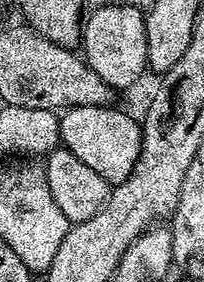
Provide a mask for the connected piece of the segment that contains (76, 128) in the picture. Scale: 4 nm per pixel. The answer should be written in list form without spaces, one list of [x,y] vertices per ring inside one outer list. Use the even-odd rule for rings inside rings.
[[[75,106],[60,115],[61,141],[87,168],[99,172],[105,181],[116,184],[127,180],[139,160],[141,151],[141,122],[121,110],[107,106]]]

